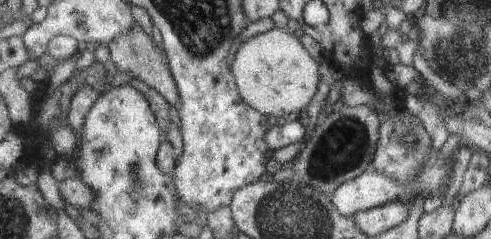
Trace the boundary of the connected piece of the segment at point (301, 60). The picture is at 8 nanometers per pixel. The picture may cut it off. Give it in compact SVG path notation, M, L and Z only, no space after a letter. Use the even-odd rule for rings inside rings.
M276 28L249 37L248 42L244 42L236 50L230 68L246 105L257 109L261 114L280 119L288 114L300 113L303 108L307 108L320 82L318 64L295 34Z

